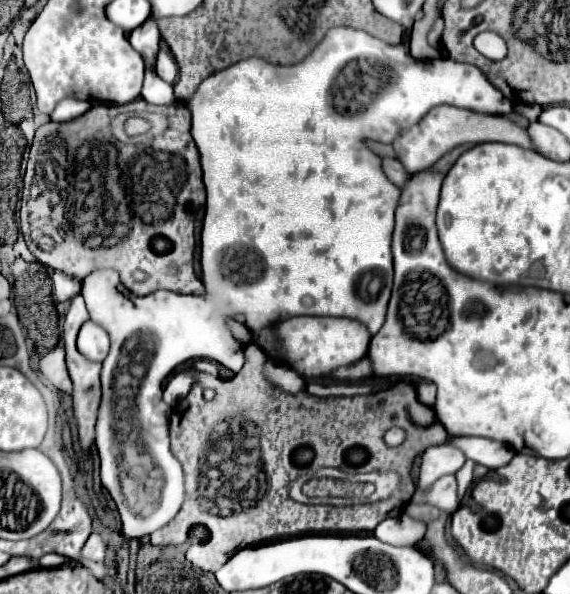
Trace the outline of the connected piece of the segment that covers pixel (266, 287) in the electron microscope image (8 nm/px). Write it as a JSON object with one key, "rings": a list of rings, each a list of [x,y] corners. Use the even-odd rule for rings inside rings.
{"rings":[[[331,28],[325,38],[313,48],[309,56],[305,56],[301,62],[293,66],[275,66],[269,64],[263,58],[251,56],[245,60],[239,60],[237,64],[219,70],[211,76],[207,76],[197,92],[187,100],[187,106],[191,110],[193,106],[193,140],[201,154],[201,166],[203,166],[203,182],[207,188],[207,206],[205,206],[205,220],[203,220],[203,232],[201,232],[201,268],[203,268],[203,284],[207,290],[207,300],[199,304],[199,308],[215,308],[215,304],[227,304],[227,312],[235,316],[235,308],[239,308],[239,314],[245,316],[247,328],[265,328],[277,320],[285,320],[291,316],[341,316],[359,320],[367,326],[369,334],[377,334],[379,328],[385,322],[387,302],[391,297],[391,284],[393,284],[393,258],[391,258],[391,234],[393,234],[393,214],[399,200],[399,188],[389,182],[389,178],[381,170],[381,158],[373,154],[361,140],[371,138],[379,140],[383,144],[391,144],[391,140],[405,128],[413,126],[419,118],[423,118],[431,108],[439,104],[451,104],[459,108],[467,108],[473,112],[483,114],[509,114],[513,112],[513,104],[497,90],[485,74],[471,64],[461,64],[453,60],[415,60],[409,54],[409,44],[403,40],[397,46],[391,46],[367,32],[351,30],[351,28]],[[231,246],[247,246],[253,252],[261,256],[263,262],[263,274],[259,278],[259,284],[255,288],[247,288],[247,296],[239,292],[239,300],[235,300],[235,282],[227,280],[221,272],[221,260],[223,250]]]}

